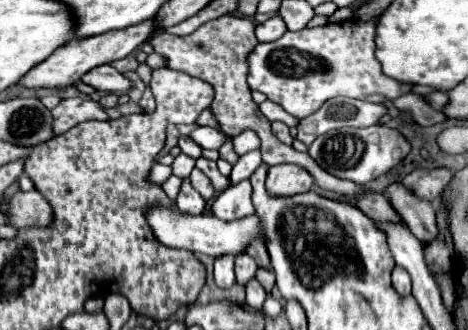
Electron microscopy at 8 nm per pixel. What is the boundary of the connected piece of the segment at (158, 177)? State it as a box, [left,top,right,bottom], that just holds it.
[151,164,171,184]

